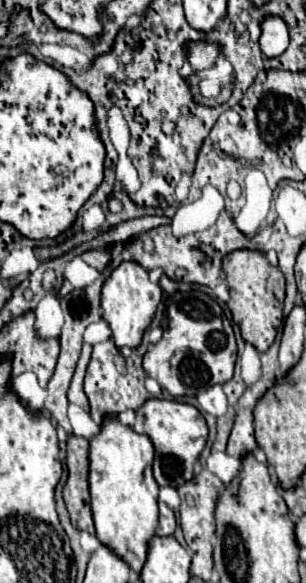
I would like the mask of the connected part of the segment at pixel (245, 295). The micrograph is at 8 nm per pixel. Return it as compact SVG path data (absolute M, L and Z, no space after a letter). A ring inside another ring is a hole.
M236 250L224 258L224 274L230 288L228 310L232 312L232 320L240 326L242 338L250 342L256 350L266 352L276 338L278 328L282 326L282 302L276 294L282 294L284 274L270 266L262 252L252 250Z

